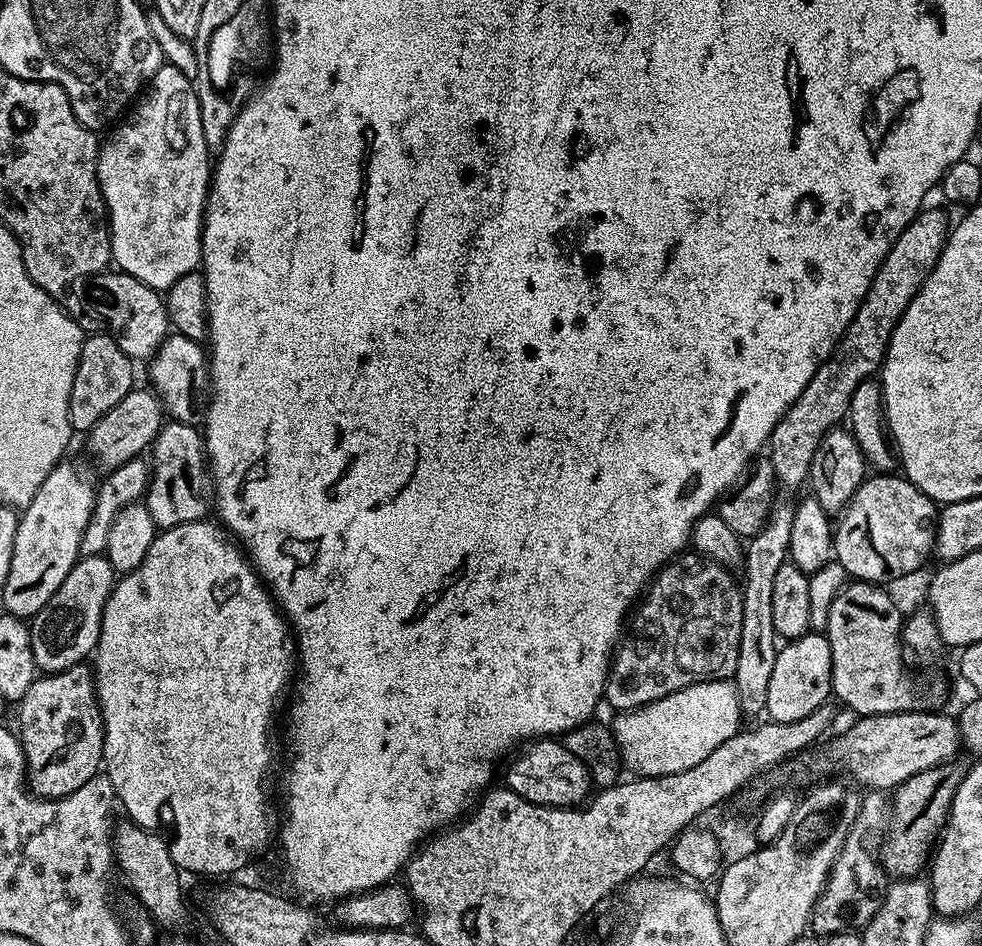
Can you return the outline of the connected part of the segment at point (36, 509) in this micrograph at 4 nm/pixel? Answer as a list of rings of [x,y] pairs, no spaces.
[[[61,462],[38,486],[38,494],[19,513],[14,534],[14,554],[10,554],[10,574],[6,574],[3,611],[10,616],[31,618],[66,582],[66,574],[80,559],[82,534],[96,505],[97,485],[80,464]]]

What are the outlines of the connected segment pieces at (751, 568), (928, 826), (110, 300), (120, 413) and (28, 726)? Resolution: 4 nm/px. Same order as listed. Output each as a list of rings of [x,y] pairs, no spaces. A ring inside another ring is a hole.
[[[925,207],[919,212],[914,219],[906,226],[906,230],[902,230],[902,234],[898,234],[898,238],[890,246],[890,250],[886,254],[886,258],[882,258],[882,266],[878,266],[878,274],[874,274],[874,278],[870,282],[870,290],[866,294],[866,298],[862,298],[862,306],[858,306],[858,310],[854,314],[854,318],[850,322],[850,326],[842,334],[842,338],[836,344],[836,351],[832,353],[828,359],[821,362],[818,370],[814,374],[814,378],[810,378],[810,382],[806,386],[806,390],[802,390],[802,394],[798,394],[798,398],[786,410],[786,414],[778,422],[778,426],[774,426],[772,436],[769,438],[766,445],[766,458],[774,466],[774,474],[776,475],[776,489],[774,492],[774,499],[772,501],[772,511],[768,514],[768,521],[765,522],[762,530],[757,536],[751,537],[747,541],[746,547],[743,549],[743,563],[742,571],[744,570],[744,580],[742,576],[742,638],[740,639],[740,649],[738,650],[738,666],[736,667],[736,675],[734,683],[736,685],[736,693],[738,694],[738,702],[740,703],[741,713],[745,717],[756,716],[763,713],[766,709],[766,698],[770,690],[770,674],[774,674],[774,662],[776,661],[776,653],[778,651],[778,635],[774,626],[773,613],[773,595],[774,595],[774,577],[778,575],[778,570],[789,559],[788,547],[790,546],[790,529],[794,526],[794,514],[796,513],[796,505],[798,503],[798,495],[796,491],[799,490],[800,484],[807,485],[809,483],[808,475],[810,474],[810,466],[814,462],[814,450],[818,450],[818,442],[822,442],[822,438],[826,438],[826,434],[831,428],[837,427],[847,417],[848,407],[850,406],[850,398],[854,398],[854,390],[858,390],[858,386],[863,380],[871,380],[879,373],[883,363],[884,356],[888,352],[888,343],[894,334],[897,322],[902,318],[902,314],[906,310],[906,306],[910,306],[910,302],[918,294],[918,290],[922,290],[922,286],[926,282],[928,275],[934,270],[934,266],[938,262],[938,258],[942,254],[944,244],[948,240],[948,233],[950,231],[950,220],[948,224],[948,216],[940,208]]]
[[[941,766],[914,774],[914,778],[895,789],[890,800],[890,827],[886,832],[888,845],[884,852],[882,848],[882,867],[889,877],[916,878],[923,873],[920,872],[923,868],[925,871],[930,853],[948,822],[948,811],[960,785],[961,769],[951,768]]]
[[[105,270],[93,276],[90,281],[90,300],[96,303],[96,308],[100,311],[102,319],[108,323],[107,331],[116,339],[118,346],[134,362],[147,362],[160,351],[161,344],[170,335],[170,325],[168,322],[168,306],[165,297],[157,289],[146,286],[138,282],[130,274],[119,270]]]
[[[133,388],[87,433],[88,450],[98,457],[99,462],[106,466],[105,469],[111,470],[127,461],[137,459],[143,453],[143,449],[149,449],[163,425],[163,404],[156,393],[148,388]]]
[[[87,663],[41,675],[19,701],[20,745],[24,747],[26,783],[35,795],[59,801],[86,786],[102,768],[104,719],[96,699],[96,678]]]

